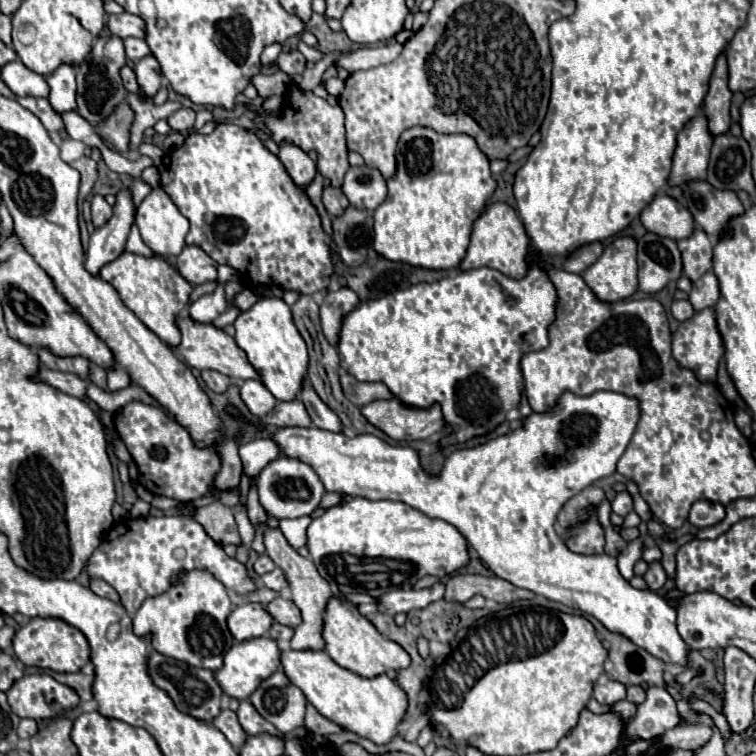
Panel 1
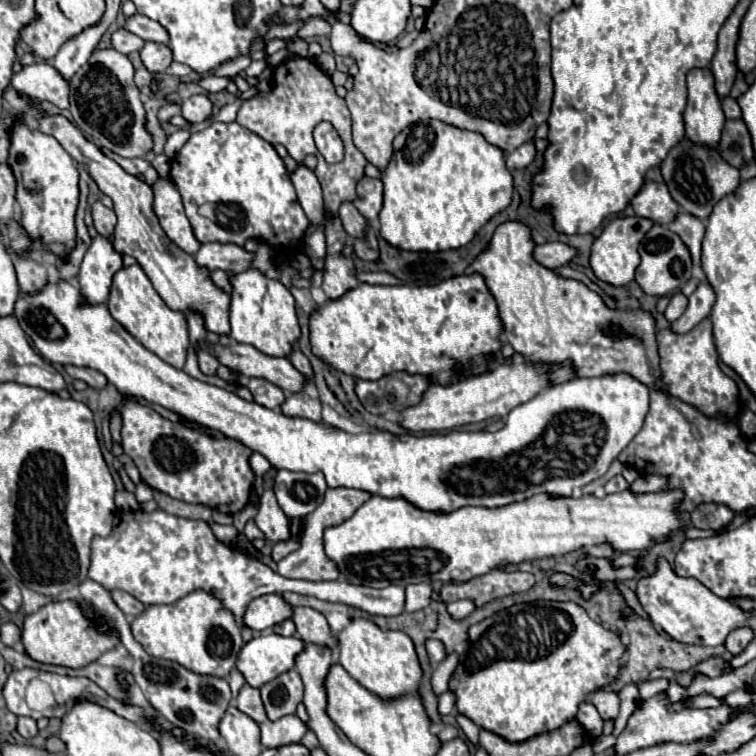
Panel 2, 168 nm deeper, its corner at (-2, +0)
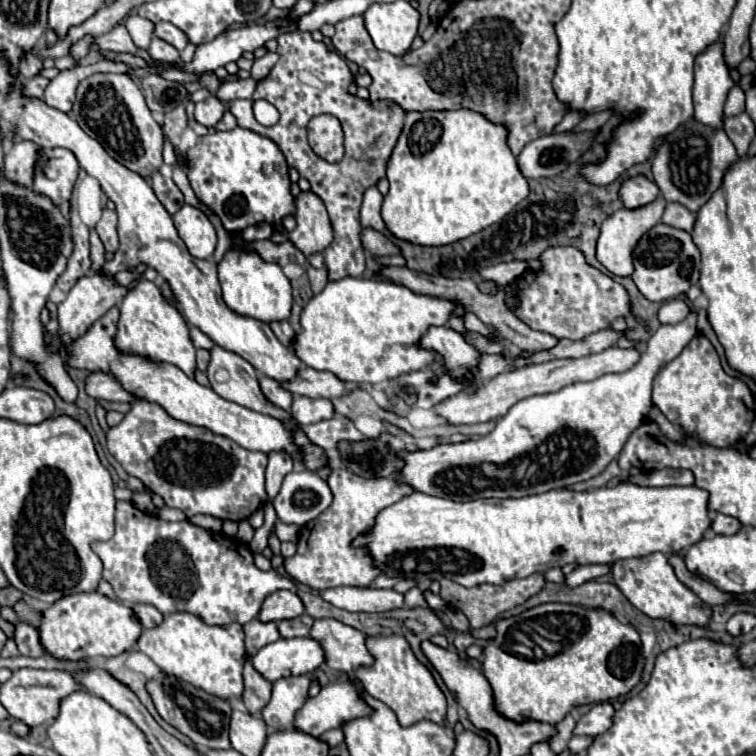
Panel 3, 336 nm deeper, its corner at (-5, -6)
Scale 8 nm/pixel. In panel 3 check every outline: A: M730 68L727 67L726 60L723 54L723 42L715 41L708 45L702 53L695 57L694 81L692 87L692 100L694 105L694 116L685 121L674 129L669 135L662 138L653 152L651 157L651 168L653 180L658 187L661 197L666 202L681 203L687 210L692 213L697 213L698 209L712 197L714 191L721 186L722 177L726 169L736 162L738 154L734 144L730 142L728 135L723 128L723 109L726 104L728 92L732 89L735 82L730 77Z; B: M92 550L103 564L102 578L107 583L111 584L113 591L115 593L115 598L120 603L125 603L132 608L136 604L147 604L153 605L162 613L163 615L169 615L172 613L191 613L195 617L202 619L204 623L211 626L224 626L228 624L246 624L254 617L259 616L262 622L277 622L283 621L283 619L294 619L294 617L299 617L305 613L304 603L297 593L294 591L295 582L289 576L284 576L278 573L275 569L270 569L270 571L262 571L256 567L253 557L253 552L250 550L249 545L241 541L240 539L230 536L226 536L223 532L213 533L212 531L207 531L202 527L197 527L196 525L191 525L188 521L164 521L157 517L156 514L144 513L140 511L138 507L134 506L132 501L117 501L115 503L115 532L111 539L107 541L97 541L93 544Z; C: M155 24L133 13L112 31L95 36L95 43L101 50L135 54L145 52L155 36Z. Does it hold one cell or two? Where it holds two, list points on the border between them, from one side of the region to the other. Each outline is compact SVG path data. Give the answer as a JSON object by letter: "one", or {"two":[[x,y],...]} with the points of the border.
{"A":{"two":[[693,117],[714,128],[722,128]]},"B":{"two":[[293,590],[279,589],[272,592],[262,602],[258,612],[259,615]]},"C":{"two":[[122,22],[129,37],[138,51]]}}

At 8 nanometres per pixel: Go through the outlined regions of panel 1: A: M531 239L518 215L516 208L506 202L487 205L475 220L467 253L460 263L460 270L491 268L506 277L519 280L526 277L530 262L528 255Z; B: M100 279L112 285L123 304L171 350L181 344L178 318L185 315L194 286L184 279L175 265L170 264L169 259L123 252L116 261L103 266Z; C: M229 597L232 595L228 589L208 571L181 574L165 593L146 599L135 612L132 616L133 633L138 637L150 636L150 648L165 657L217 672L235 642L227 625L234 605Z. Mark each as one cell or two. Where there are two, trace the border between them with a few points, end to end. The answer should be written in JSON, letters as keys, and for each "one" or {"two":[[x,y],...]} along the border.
{"A":"one","B":"one","C":"one"}

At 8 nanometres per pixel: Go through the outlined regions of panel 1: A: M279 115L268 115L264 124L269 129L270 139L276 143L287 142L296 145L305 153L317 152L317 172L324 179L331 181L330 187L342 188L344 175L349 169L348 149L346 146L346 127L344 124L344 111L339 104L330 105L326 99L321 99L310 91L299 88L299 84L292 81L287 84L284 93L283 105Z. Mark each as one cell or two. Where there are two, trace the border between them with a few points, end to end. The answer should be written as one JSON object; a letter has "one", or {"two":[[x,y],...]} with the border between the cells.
{"A":"one"}

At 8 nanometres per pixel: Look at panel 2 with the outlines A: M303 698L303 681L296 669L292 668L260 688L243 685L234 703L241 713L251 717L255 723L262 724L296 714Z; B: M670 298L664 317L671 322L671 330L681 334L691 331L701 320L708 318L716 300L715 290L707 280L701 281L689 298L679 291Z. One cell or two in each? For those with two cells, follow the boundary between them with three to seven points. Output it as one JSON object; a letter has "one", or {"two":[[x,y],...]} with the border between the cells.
{"A":{"two":[[259,688],[259,696],[268,719]]},"B":{"two":[[688,298],[686,308],[671,322]]}}

